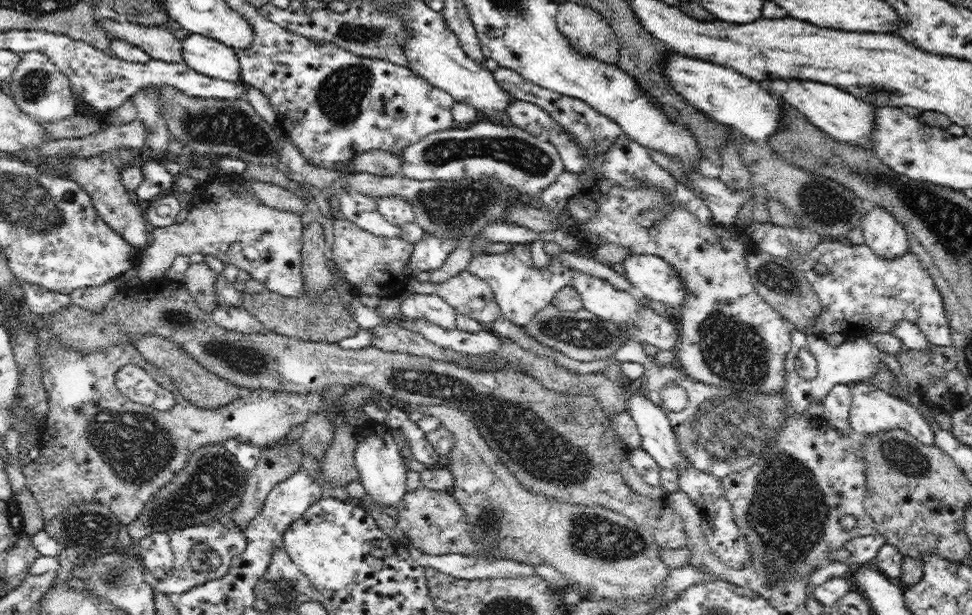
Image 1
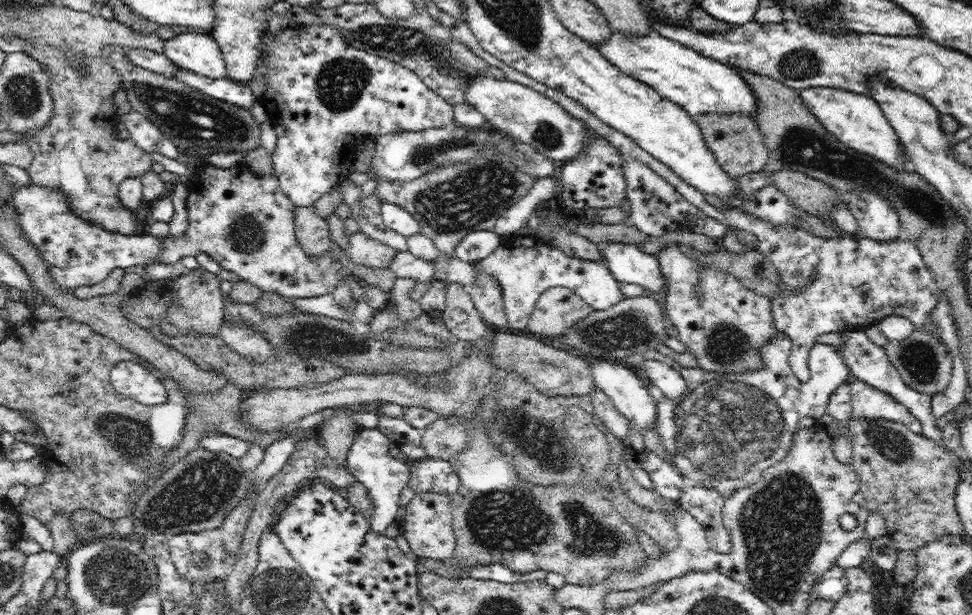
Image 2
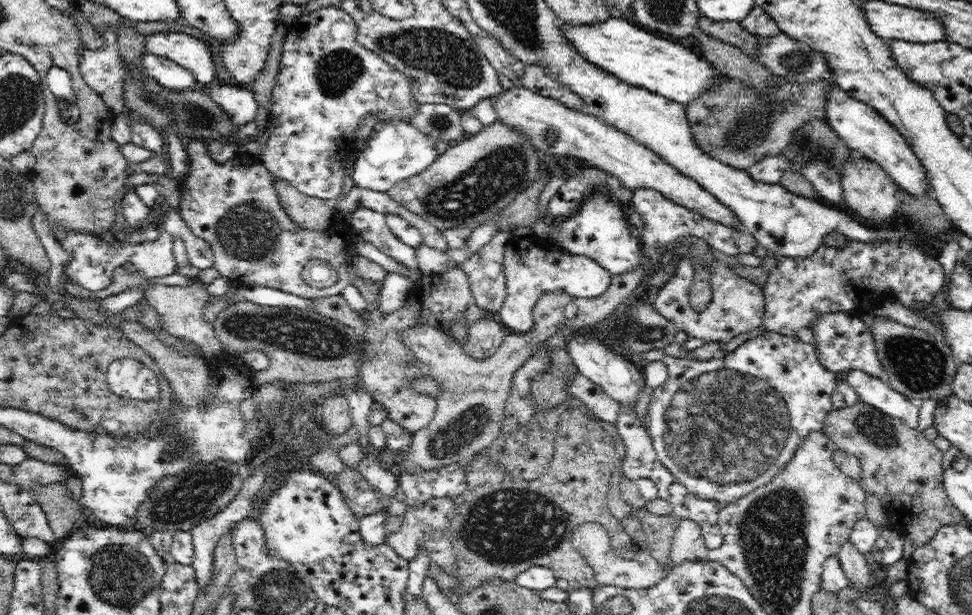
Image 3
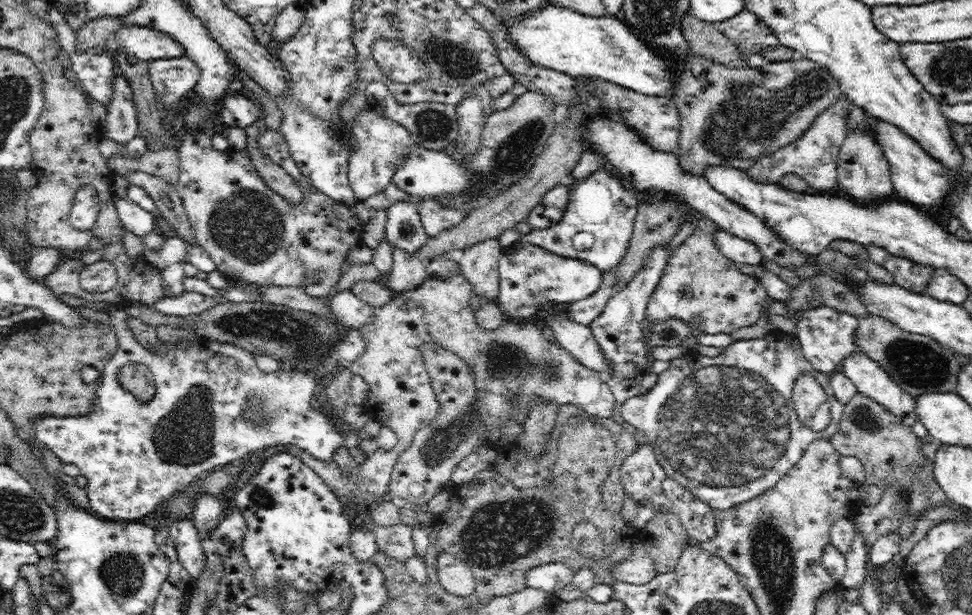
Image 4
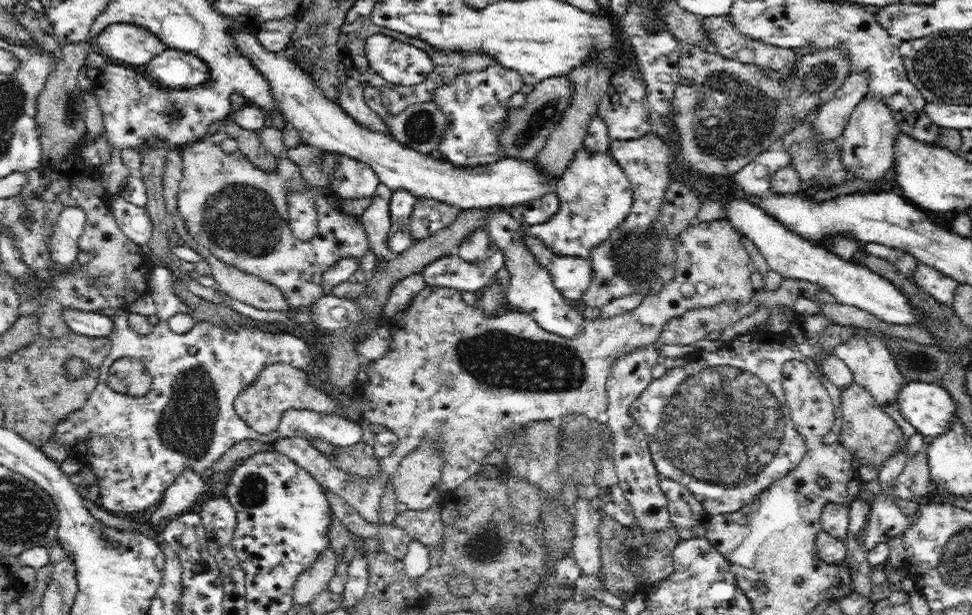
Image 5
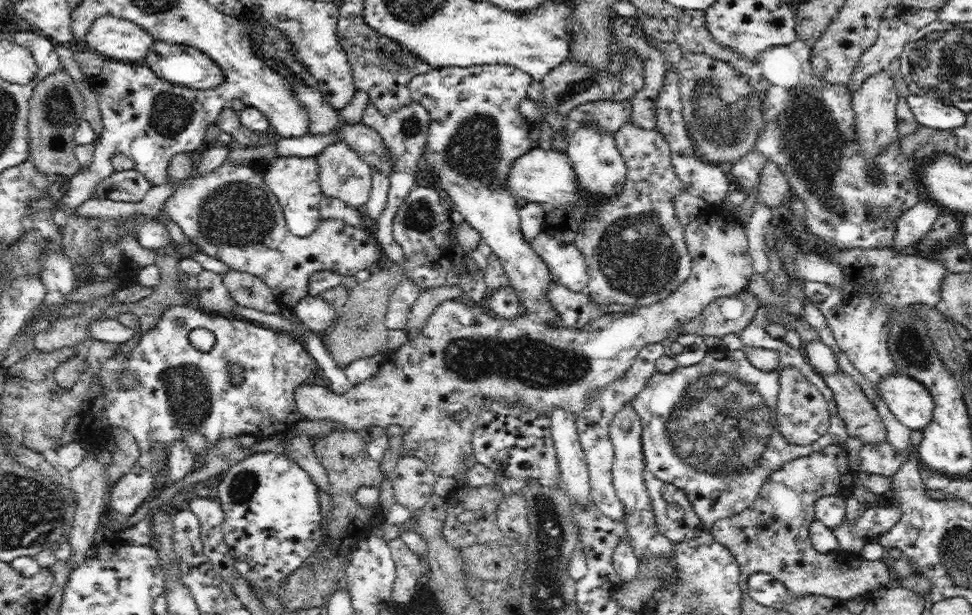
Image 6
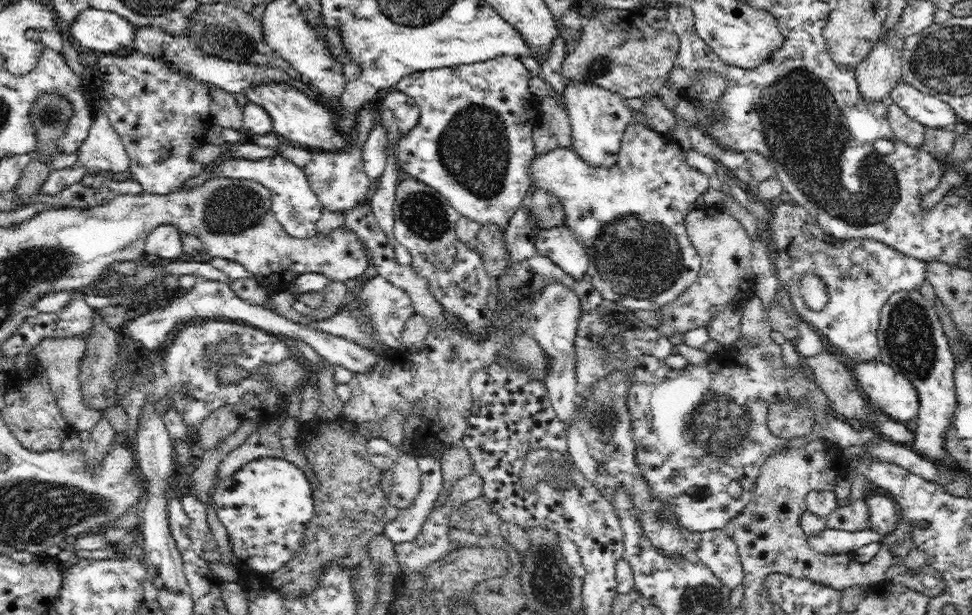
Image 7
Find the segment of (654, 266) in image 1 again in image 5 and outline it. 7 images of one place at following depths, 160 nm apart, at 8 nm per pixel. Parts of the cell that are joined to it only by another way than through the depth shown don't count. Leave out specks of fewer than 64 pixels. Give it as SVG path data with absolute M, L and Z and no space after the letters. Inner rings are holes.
M582 146L570 160L568 168L556 182L556 195L558 195L558 212L543 224L534 224L534 226L524 225L524 240L530 235L539 239L550 248L552 253L559 256L580 256L584 259L590 257L594 247L601 246L605 241L609 240L613 230L624 223L624 218L628 216L630 208L632 208L632 189L629 178L626 176L624 169L613 155L606 152L590 152L585 146ZM500 250L488 253L485 260L472 264L459 256L444 256L428 264L421 274L430 286L454 288L460 292L474 293L488 287L492 278L505 266Z

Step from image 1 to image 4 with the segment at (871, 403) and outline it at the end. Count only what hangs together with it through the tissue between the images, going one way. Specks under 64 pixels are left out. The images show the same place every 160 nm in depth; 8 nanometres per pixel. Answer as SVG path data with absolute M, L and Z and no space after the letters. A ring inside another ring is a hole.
M859 351L852 354L842 362L840 370L855 384L858 393L864 394L878 404L885 406L892 414L899 416L904 425L911 427L917 421L916 397L904 392L904 389L900 388L892 377L866 353Z

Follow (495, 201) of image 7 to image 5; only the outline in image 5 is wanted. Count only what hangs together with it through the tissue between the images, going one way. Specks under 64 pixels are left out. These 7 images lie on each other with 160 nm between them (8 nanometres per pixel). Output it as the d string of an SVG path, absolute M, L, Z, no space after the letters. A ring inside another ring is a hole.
M490 64L486 70L464 72L450 84L442 84L434 90L432 101L442 109L448 119L448 130L440 138L435 154L446 161L464 167L494 164L503 158L499 143L500 133L507 123L508 103L512 94L520 92L524 80L522 75L500 64ZM490 207L483 216L484 226L492 242L505 257L505 270L509 273L510 280L506 292L506 302L519 307L521 311L530 315L544 330L560 336L574 338L582 330L585 318L582 310L576 310L562 297L554 287L550 273L538 263L538 260L524 240L523 224L516 221L509 213L509 208Z

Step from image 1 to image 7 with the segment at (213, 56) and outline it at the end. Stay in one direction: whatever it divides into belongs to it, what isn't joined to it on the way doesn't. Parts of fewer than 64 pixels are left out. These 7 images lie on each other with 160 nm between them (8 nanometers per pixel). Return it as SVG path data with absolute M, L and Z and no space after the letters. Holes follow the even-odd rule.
M86 8L70 26L72 37L83 47L98 52L132 52L135 27L115 12Z

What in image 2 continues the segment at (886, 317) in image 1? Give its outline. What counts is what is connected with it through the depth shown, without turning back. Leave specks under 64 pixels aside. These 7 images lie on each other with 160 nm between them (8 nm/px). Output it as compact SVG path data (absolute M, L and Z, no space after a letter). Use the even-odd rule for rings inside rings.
M548 87L544 95L556 103L559 103L570 115L576 119L581 119L588 125L596 134L604 136L623 157L632 157L638 159L642 163L648 165L652 171L656 172L660 177L663 177L670 185L676 188L687 201L700 207L710 218L715 218L724 224L726 227L735 227L740 230L752 233L758 239L758 250L762 252L780 272L782 279L783 290L775 295L771 300L772 317L774 317L774 327L782 331L791 340L791 353L789 354L789 364L792 373L802 382L811 378L808 365L808 352L816 344L816 338L828 332L842 332L846 330L846 326L856 326L857 328L866 329L872 324L882 322L886 317L892 314L898 314L900 317L907 318L915 324L915 328L924 330L932 334L934 325L930 323L930 312L939 304L941 291L938 289L938 284L934 280L934 275L930 273L928 267L924 263L922 254L918 251L916 245L910 240L902 237L897 240L884 243L876 240L868 239L861 236L847 236L840 238L828 238L828 240L813 236L807 230L793 228L793 226L778 226L775 228L770 222L748 215L742 209L726 208L718 209L707 203L698 189L695 189L691 184L684 182L671 168L662 164L660 160L656 160L649 152L640 148L634 140L626 136L623 132L612 128L612 126L602 122L596 118L587 108L584 108L580 102L575 101L568 96L564 96L561 92Z

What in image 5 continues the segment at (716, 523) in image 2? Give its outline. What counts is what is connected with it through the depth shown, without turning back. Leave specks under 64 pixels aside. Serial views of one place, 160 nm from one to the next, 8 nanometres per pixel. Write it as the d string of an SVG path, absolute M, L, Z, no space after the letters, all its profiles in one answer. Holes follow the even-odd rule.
M663 478L659 484L668 499L671 526L682 540L705 536L712 516L706 512L702 502L696 500L683 482Z

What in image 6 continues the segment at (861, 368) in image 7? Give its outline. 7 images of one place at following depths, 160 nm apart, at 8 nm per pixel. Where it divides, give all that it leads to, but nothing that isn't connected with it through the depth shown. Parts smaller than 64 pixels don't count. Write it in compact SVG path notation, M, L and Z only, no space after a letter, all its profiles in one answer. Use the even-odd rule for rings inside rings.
M891 375L880 380L882 401L902 424L911 430L924 430L934 412L932 393L924 384L906 375Z

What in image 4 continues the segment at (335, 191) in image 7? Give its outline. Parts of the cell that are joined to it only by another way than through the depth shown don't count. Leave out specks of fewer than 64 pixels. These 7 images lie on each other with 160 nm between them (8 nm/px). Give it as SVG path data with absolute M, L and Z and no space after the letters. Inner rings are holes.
M372 109L360 112L351 132L355 136L355 147L349 156L348 180L358 201L366 201L375 194L384 192L392 183L392 176L402 160L412 153L412 146L417 145L408 129Z

